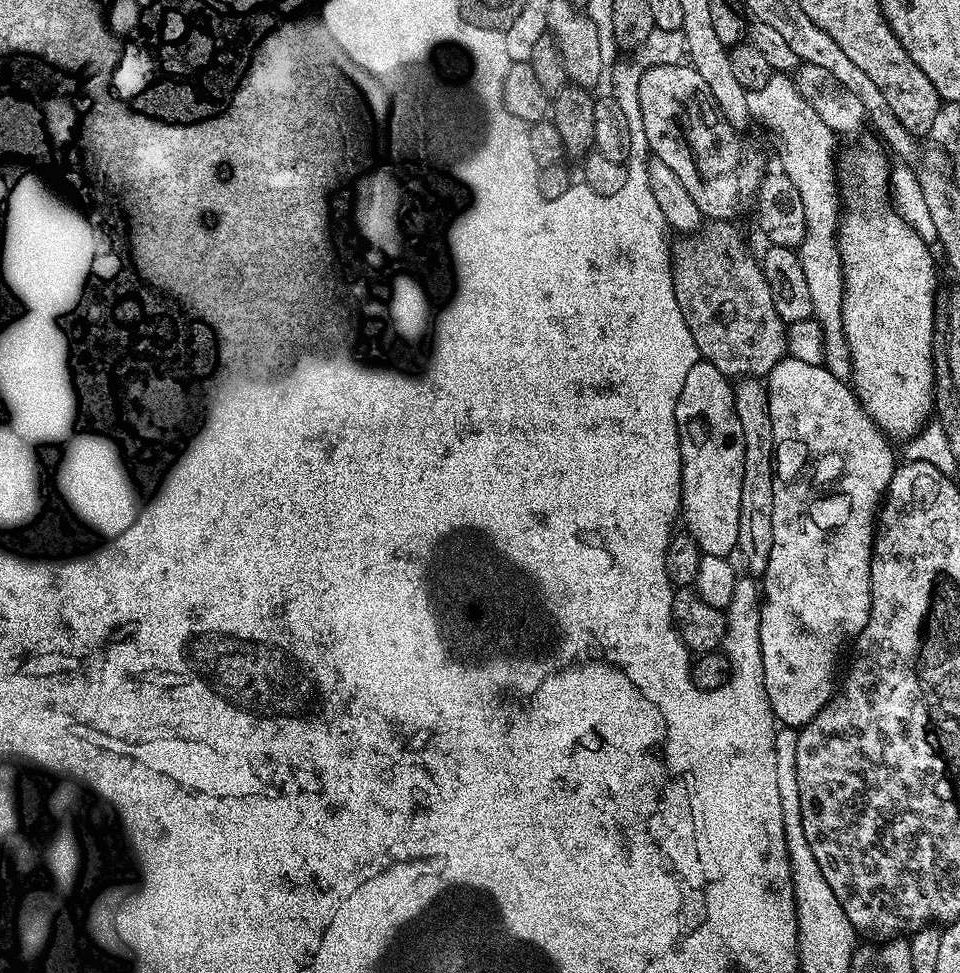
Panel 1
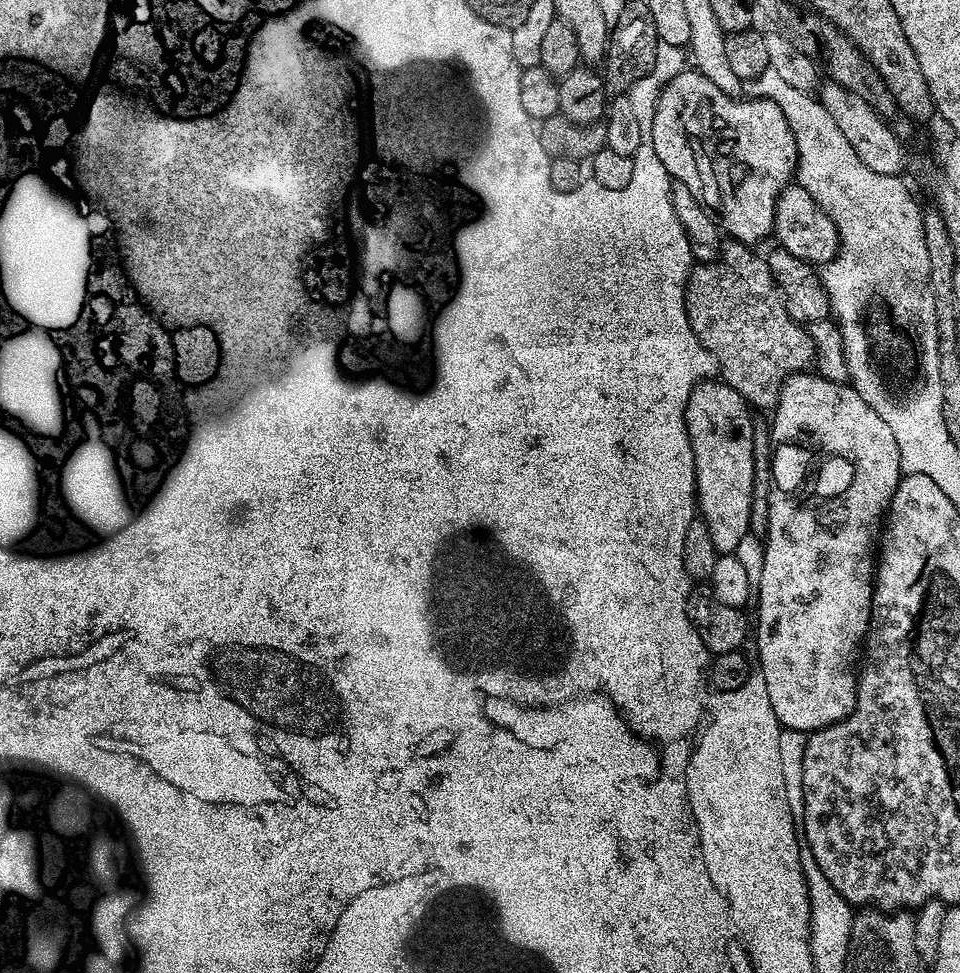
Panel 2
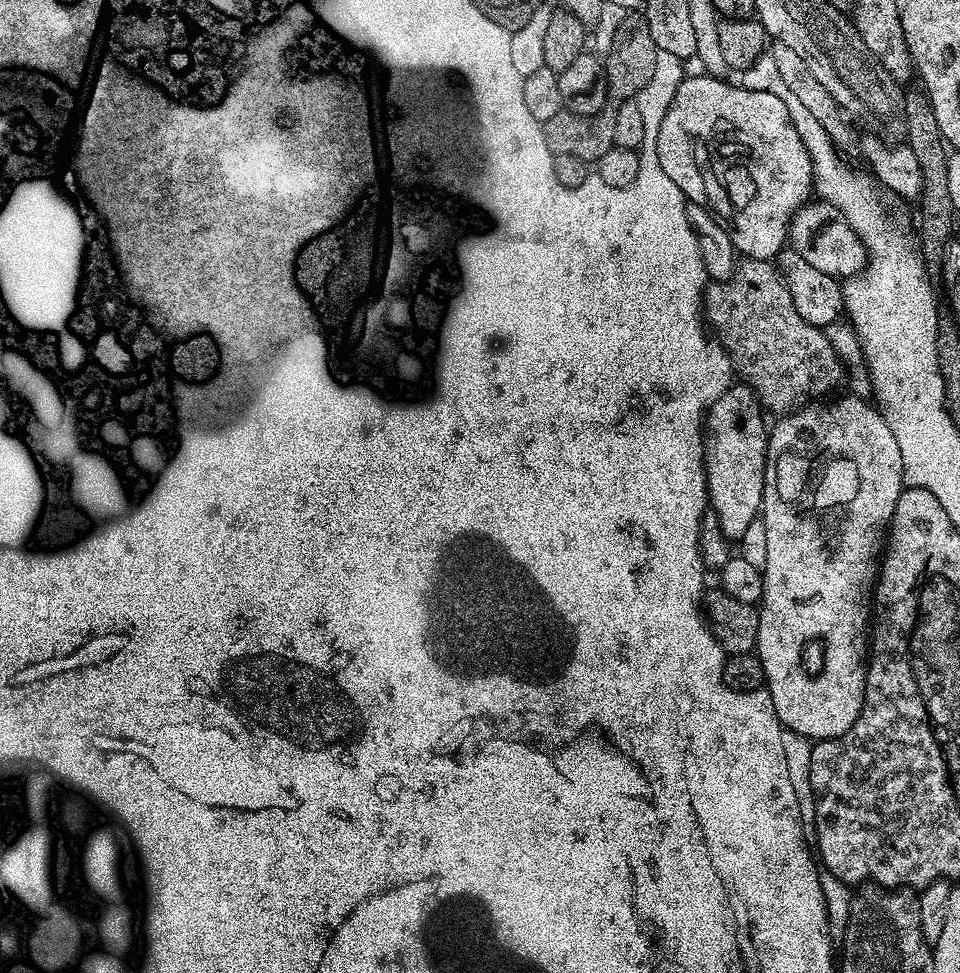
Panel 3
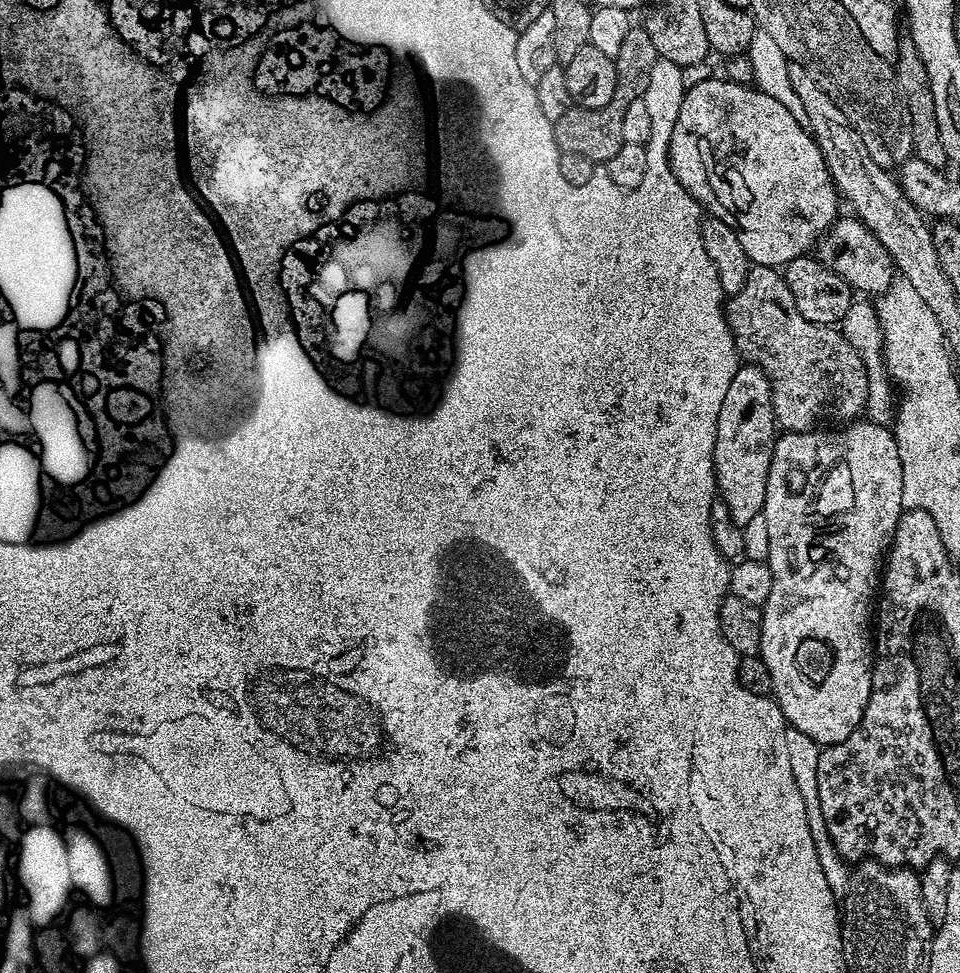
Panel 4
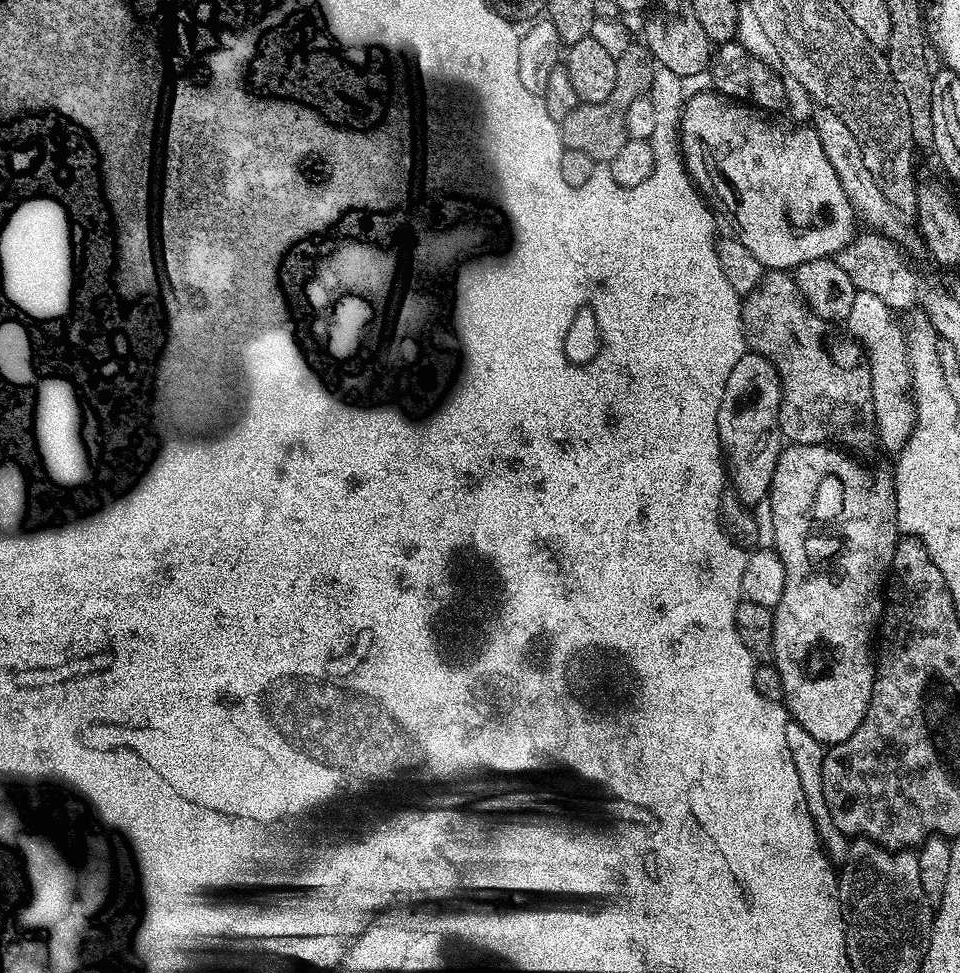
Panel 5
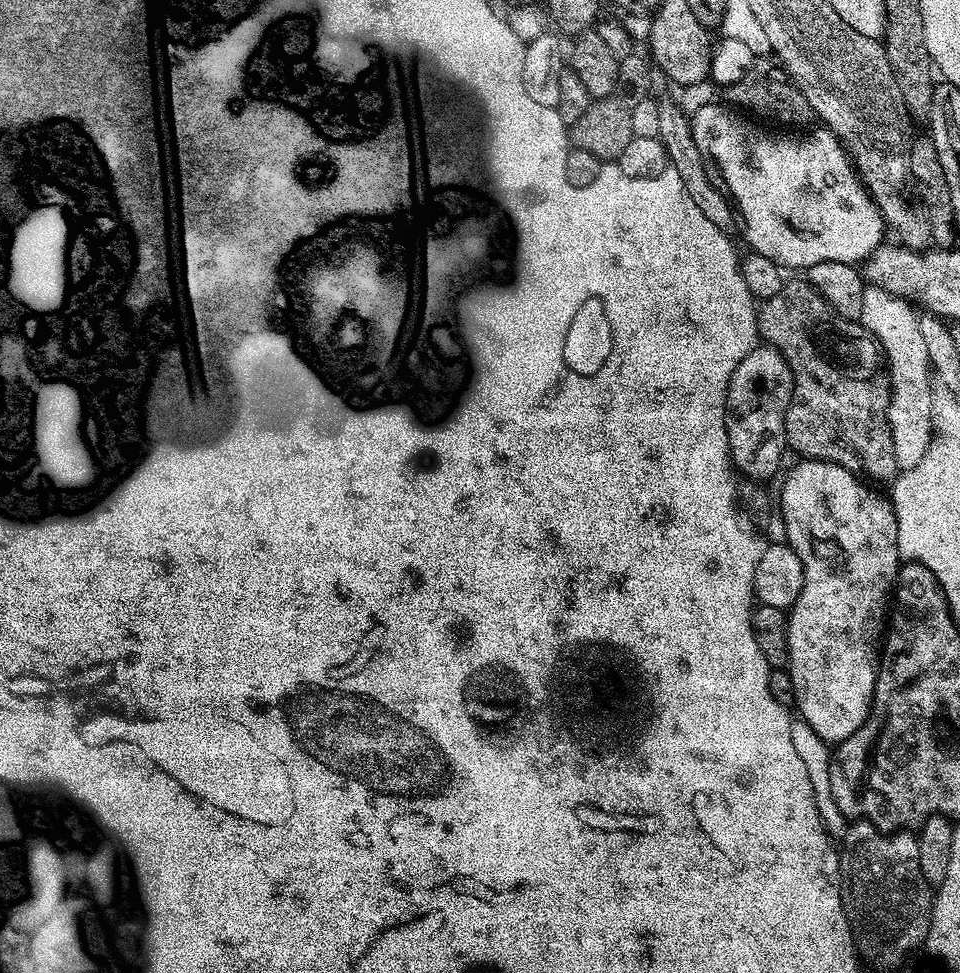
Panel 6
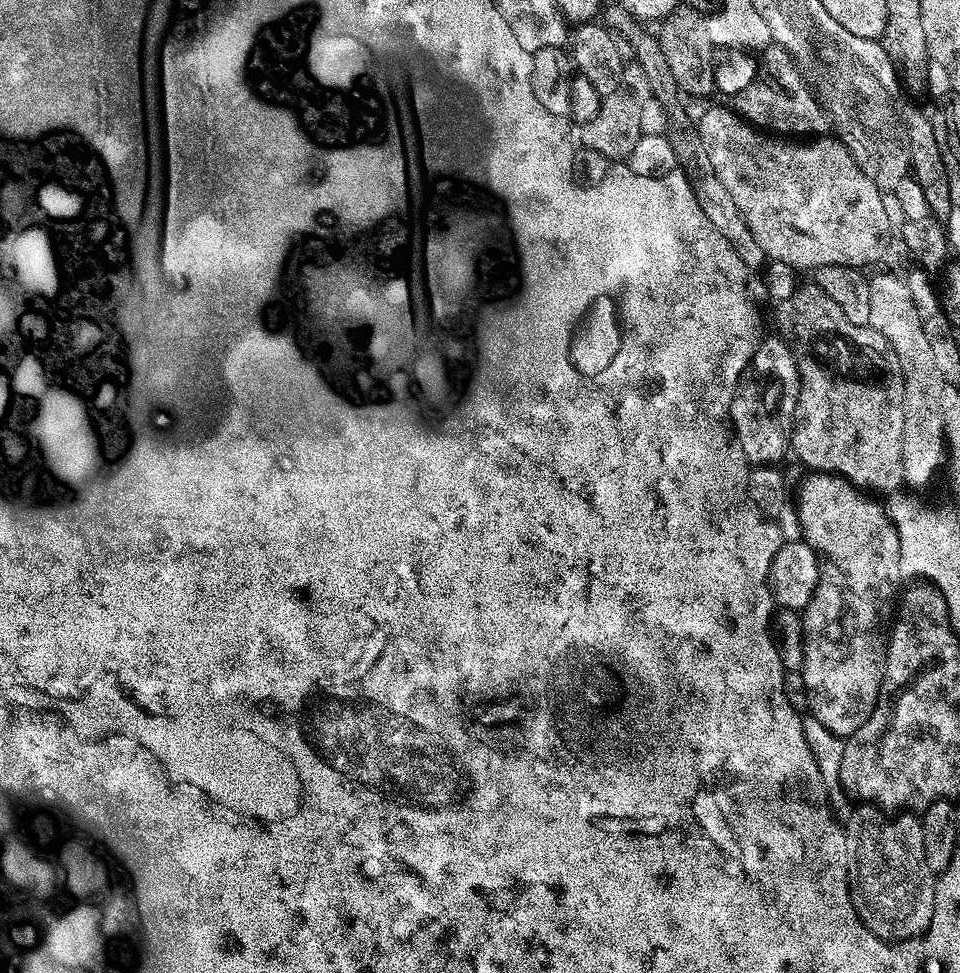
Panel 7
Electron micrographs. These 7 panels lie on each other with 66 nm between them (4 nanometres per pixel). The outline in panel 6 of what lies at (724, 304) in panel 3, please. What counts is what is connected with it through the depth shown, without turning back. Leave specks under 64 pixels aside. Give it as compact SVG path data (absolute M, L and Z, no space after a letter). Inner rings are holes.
M804 278L797 284L789 283L777 296L759 305L756 327L759 339L767 347L777 348L792 371L792 405L784 415L784 439L791 451L793 448L801 452L801 457L810 460L837 464L869 481L891 481L896 475L896 462L887 422L888 373L881 347L872 333L859 322L845 327L832 307Z

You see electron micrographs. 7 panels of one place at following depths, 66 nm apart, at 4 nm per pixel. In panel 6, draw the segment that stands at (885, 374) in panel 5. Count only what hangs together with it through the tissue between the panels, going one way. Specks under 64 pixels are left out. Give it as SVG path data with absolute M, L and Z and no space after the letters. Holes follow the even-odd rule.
M865 285L862 296L862 314L859 323L875 337L884 355L888 373L887 422L894 445L895 462L914 464L924 450L928 438L928 386L926 386L926 360L929 358L926 342L918 327L919 315L903 297L891 295L884 288Z

